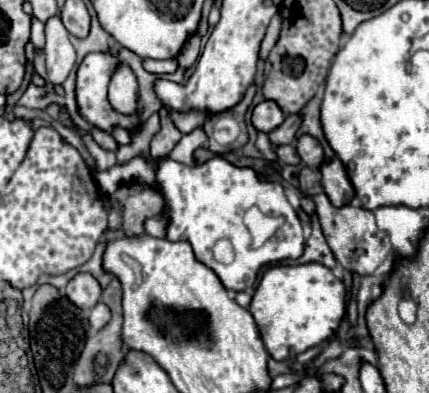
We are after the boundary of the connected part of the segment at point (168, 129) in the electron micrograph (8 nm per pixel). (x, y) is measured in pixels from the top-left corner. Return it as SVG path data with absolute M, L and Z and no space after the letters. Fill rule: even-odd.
M159 108L159 118L161 130L151 140L151 156L167 156L173 150L173 146L181 140L181 132L175 128L167 108Z

